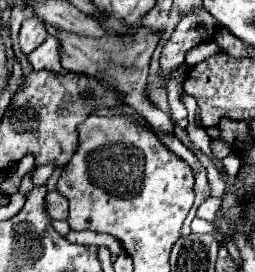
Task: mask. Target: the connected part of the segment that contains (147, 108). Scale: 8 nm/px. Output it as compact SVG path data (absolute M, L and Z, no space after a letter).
M49 28L51 34L57 34L61 40L61 64L69 72L79 72L79 74L89 74L105 84L111 84L113 88L119 88L119 92L125 94L125 104L145 116L159 134L173 134L173 122L165 112L159 108L151 106L145 98L145 84L147 84L147 74L149 74L149 60L153 50L157 48L161 40L161 32L153 28L137 28L133 34L107 34L103 38L87 38L87 36L75 36L71 32L55 32Z

